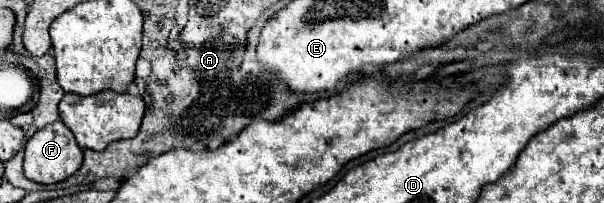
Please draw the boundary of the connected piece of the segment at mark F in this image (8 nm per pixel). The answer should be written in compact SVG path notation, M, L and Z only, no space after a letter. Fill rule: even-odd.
M51 122L45 128L37 130L25 146L25 162L23 162L23 172L29 180L39 182L39 184L55 184L79 170L83 164L83 148L75 142L73 132L61 122Z

